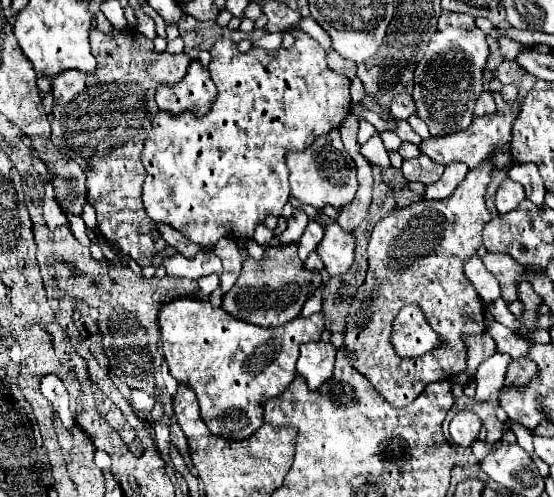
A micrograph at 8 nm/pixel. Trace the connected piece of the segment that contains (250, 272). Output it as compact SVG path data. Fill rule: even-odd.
M296 243L276 245L266 247L264 257L260 261L246 259L236 285L224 295L222 309L236 319L262 327L278 327L298 317L308 293L312 291L312 287L320 287L322 279L318 271L304 267L304 261L300 261L296 249Z

